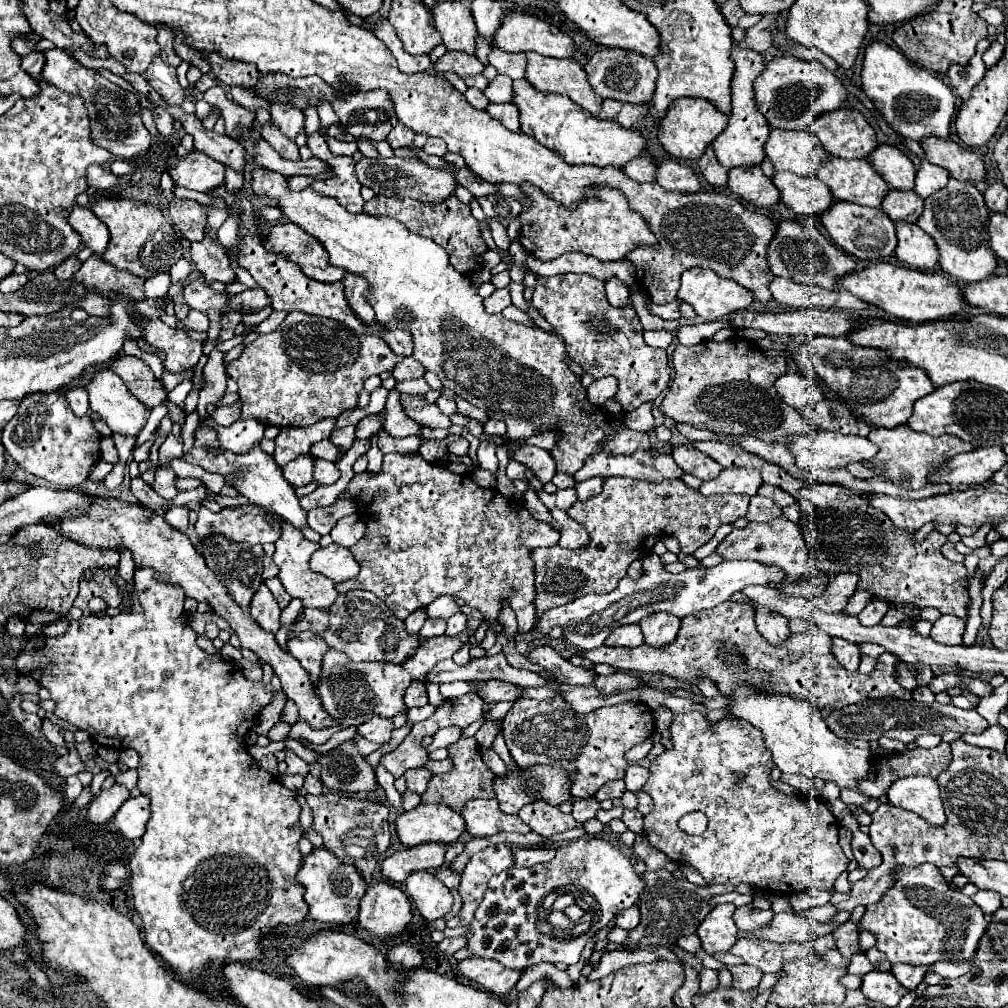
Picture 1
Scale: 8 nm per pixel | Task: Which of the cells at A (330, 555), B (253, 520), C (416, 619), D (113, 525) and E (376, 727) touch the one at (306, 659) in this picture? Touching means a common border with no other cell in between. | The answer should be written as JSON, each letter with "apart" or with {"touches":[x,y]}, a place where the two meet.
{"A":"apart","B":"apart","C":"apart","D":{"touches":[300,663]},"E":"apart"}

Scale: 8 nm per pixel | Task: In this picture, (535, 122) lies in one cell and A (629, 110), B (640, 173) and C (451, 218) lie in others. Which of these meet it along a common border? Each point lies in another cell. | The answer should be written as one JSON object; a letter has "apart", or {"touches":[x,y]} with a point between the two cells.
{"A":{"touches":[621,124]},"B":{"touches":[632,160]},"C":"apart"}

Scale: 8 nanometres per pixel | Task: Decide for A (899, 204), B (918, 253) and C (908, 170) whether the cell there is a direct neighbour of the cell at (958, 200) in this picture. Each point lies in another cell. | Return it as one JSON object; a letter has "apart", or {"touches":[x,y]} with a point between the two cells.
{"A":{"touches":[922,211]},"B":{"touches":[932,239]},"C":"apart"}

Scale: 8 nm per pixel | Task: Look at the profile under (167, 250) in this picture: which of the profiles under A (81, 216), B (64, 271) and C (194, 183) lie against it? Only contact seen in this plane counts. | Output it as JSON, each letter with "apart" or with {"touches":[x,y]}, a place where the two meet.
{"A":{"touches":[105,226]},"B":"apart","C":"apart"}

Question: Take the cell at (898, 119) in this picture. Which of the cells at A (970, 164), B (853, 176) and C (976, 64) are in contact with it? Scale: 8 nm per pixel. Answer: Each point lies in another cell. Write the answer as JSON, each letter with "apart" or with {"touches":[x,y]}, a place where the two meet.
{"A":{"touches":[935,136]},"B":"apart","C":{"touches":[950,87]}}

